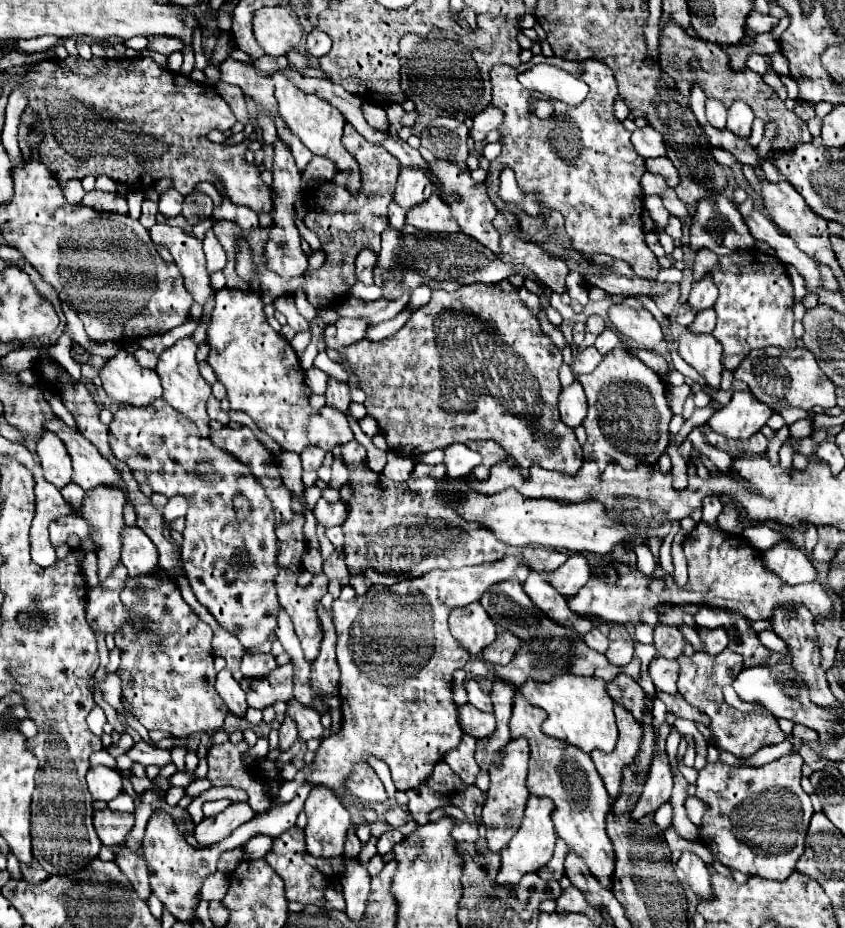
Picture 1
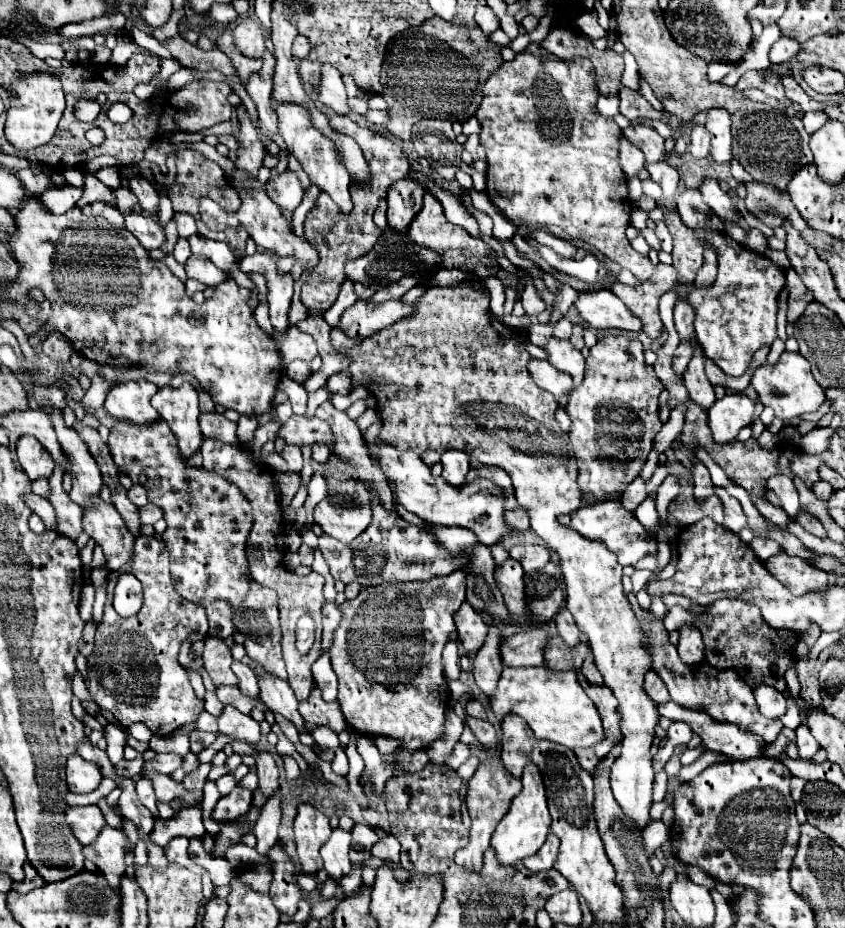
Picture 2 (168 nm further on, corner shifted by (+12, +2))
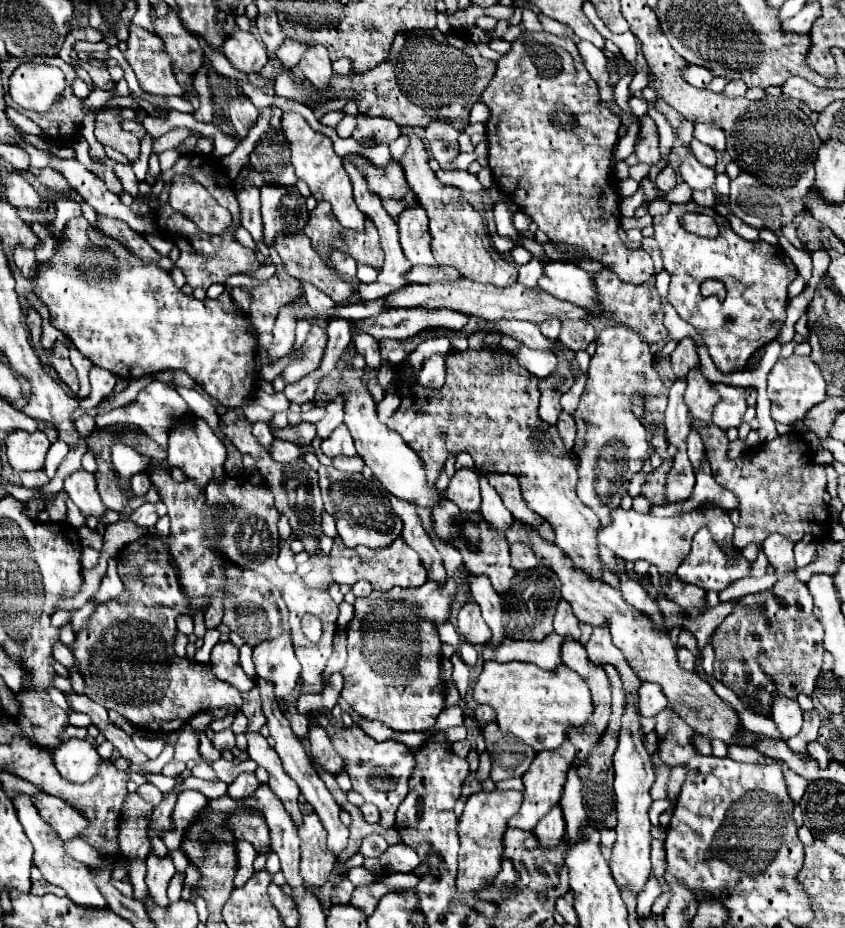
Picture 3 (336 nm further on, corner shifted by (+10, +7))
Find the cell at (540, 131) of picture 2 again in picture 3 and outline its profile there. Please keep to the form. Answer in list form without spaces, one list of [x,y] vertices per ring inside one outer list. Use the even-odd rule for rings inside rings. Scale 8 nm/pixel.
[[[521,32],[511,50],[497,62],[497,72],[481,100],[489,104],[491,118],[487,122],[489,168],[495,186],[513,200],[537,226],[549,236],[549,242],[579,248],[587,258],[615,272],[623,282],[643,284],[653,276],[653,260],[643,250],[627,248],[617,234],[619,228],[619,196],[613,180],[613,148],[619,140],[619,118],[601,106],[601,96],[595,80],[585,70],[585,64],[571,38],[547,32]]]

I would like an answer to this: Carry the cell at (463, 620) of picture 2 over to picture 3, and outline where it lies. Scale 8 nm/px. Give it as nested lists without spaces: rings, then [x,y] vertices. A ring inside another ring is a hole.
[[[467,602],[461,610],[459,610],[459,632],[465,636],[465,640],[473,646],[483,646],[485,642],[489,642],[491,638],[491,630],[485,624],[485,620],[481,618],[481,610],[475,602]]]

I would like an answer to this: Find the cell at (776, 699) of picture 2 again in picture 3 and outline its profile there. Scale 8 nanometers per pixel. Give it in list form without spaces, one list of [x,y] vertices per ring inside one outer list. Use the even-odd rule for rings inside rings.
[[[777,696],[773,700],[773,722],[777,730],[781,732],[781,740],[789,740],[801,730],[803,724],[803,712],[795,700],[789,700],[785,696]]]

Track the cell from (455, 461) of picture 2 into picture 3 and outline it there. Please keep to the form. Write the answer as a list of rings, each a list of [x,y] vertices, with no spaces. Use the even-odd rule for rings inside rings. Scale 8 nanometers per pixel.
[[[467,468],[455,472],[445,496],[449,500],[453,500],[457,504],[457,508],[463,512],[479,512],[479,508],[481,508],[479,476]]]

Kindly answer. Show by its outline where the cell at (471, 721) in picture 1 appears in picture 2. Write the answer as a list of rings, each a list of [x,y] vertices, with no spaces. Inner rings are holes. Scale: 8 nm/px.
[[[465,717],[465,725],[473,731],[473,735],[477,737],[479,743],[483,743],[485,747],[493,747],[499,743],[497,739],[497,731],[495,727],[489,723],[489,721],[481,721],[481,719],[475,719],[475,717]]]

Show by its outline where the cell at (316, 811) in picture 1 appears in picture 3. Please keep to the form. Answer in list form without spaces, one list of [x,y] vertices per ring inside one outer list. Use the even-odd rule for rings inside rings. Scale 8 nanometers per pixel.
[[[307,814],[303,826],[299,828],[301,838],[301,878],[311,888],[321,888],[337,862],[335,854],[327,848],[327,834],[319,816]]]

